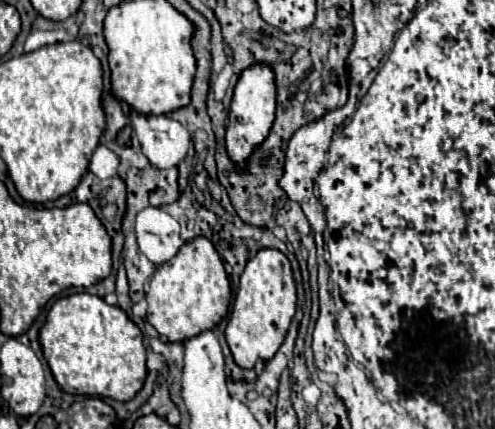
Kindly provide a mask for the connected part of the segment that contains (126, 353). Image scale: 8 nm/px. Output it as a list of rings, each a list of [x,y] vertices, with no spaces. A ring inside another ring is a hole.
[[[76,293],[58,299],[40,329],[40,345],[44,351],[44,359],[48,361],[56,383],[72,395],[98,395],[110,397],[116,401],[130,401],[144,383],[146,377],[146,347],[140,329],[128,319],[128,315],[114,305],[108,305],[102,297]]]

